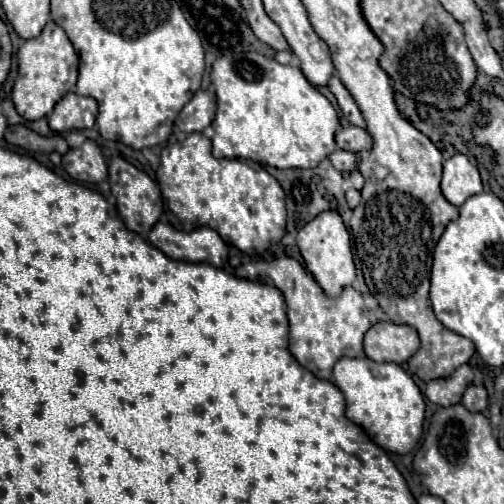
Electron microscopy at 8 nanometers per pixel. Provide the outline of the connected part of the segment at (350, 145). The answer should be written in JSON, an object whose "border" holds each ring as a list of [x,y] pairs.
{"border":[[[357,126],[339,128],[335,132],[335,142],[341,150],[349,150],[349,152],[357,152],[357,154],[367,152],[371,148],[371,136],[367,136],[367,132]]]}

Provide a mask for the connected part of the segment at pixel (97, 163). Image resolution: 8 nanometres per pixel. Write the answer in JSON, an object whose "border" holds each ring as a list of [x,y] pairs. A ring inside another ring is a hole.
{"border":[[[85,140],[81,148],[71,148],[63,156],[63,168],[73,180],[83,184],[107,180],[107,164],[93,140]]]}

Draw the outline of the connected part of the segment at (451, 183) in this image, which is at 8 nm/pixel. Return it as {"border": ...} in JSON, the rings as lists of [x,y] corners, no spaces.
{"border":[[[455,154],[443,164],[441,192],[453,206],[461,206],[469,196],[483,192],[479,170],[465,154]]]}

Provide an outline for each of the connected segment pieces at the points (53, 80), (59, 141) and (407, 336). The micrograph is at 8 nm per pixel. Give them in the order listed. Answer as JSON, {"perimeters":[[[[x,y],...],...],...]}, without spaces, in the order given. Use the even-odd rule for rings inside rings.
{"perimeters":[[[[53,20],[47,22],[43,32],[37,38],[25,40],[17,50],[17,80],[11,90],[11,100],[15,104],[15,110],[25,120],[33,122],[43,116],[49,116],[53,106],[75,88],[77,82],[77,64],[79,56],[63,32],[61,26],[57,26]]],[[[22,124],[7,126],[5,140],[9,144],[21,147],[23,150],[29,150],[29,152],[59,152],[59,154],[65,154],[69,150],[67,142],[61,138],[61,135],[51,134],[51,136],[42,136],[35,134],[33,130]]],[[[375,322],[365,332],[365,354],[379,362],[407,362],[419,348],[419,336],[415,328],[407,324]]]]}

